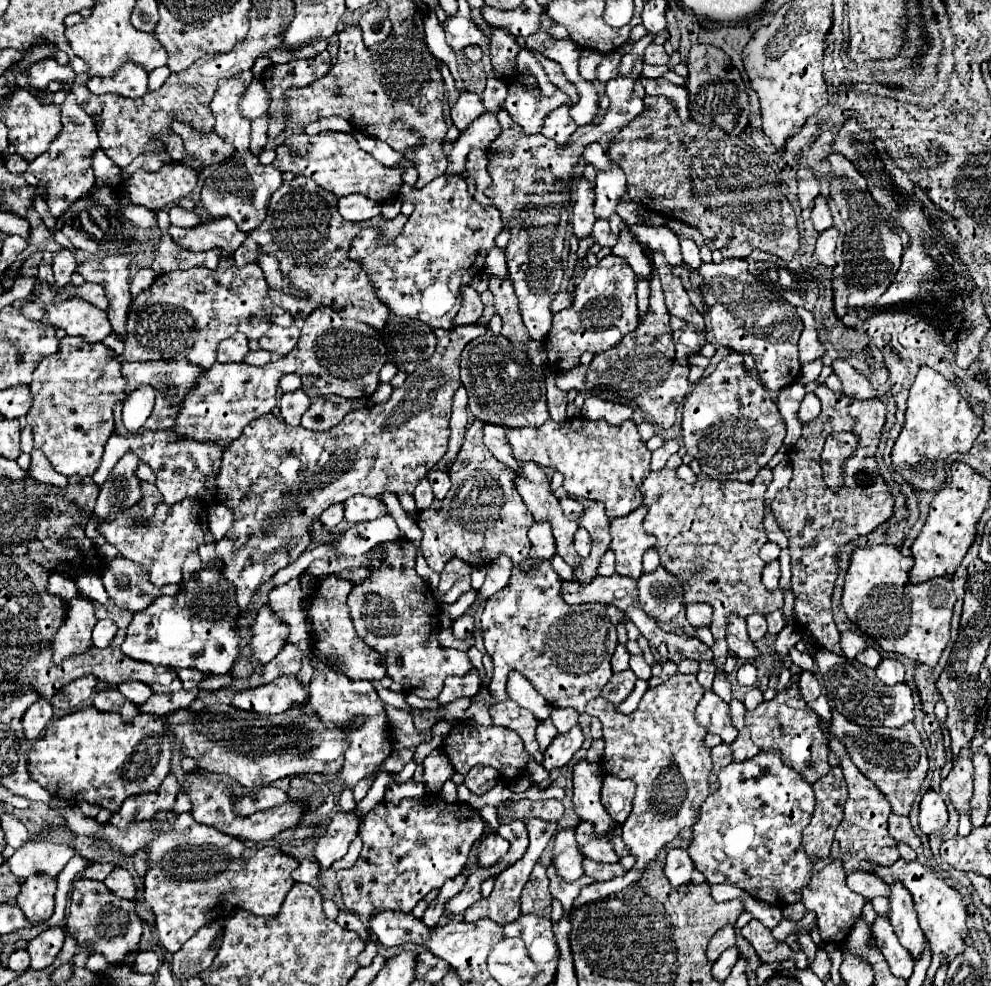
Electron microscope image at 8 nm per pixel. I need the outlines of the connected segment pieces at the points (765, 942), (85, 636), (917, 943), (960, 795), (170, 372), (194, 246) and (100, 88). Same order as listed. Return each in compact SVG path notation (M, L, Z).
M750 920L740 932L754 946L760 960L766 962L766 964L784 962L784 960L790 958L790 960L796 962L798 970L806 970L810 966L810 962L808 962L808 958L806 958L806 954L802 950L798 950L798 954L794 954L790 950L790 946L776 944L772 932L766 926L762 926L762 922L758 922L758 920Z
M74 598L68 604L66 622L60 626L58 634L54 634L52 660L54 664L64 662L74 654L84 654L92 648L92 628L98 622L94 616L94 604L86 598Z
M902 884L890 886L890 924L900 940L900 944L912 954L914 960L918 960L926 948L926 938L922 934L922 928L918 926L918 916L914 910L914 902L910 898L910 892Z
M964 748L962 754L956 758L950 774L942 780L944 796L956 806L960 814L970 814L970 798L972 798L972 788L974 788L972 772L974 772L972 752L970 748Z
M122 362L122 376L128 380L128 386L152 386L154 390L158 390L158 400L154 404L154 412L150 414L148 422L138 430L166 430L172 428L176 422L176 414L178 414L178 406L182 404L182 398L190 392L190 388L194 388L194 382L198 382L198 374L202 374L204 370L200 366L194 366L192 362Z
M230 218L208 220L206 224L194 228L194 230L170 226L170 234L180 246L184 246L188 250L204 252L208 248L222 248L228 254L234 254L234 250L238 250L248 236L242 230L238 230L238 226L234 226L234 222Z
M126 64L112 78L90 78L86 84L92 94L118 94L126 98L140 98L148 92L148 72L142 66Z

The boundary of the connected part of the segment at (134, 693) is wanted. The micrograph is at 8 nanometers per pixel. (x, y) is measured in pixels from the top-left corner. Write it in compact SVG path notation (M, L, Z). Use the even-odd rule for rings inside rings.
M126 680L126 682L122 682L120 686L118 686L118 692L122 692L130 702L134 702L134 704L142 704L142 702L146 702L148 698L150 698L150 694L152 694L152 690L150 690L150 686L146 686L144 682L134 682L134 680Z

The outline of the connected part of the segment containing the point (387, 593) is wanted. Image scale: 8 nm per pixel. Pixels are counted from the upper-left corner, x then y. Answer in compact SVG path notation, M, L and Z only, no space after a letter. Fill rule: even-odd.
M398 538L394 542L380 544L386 548L386 562L378 570L370 570L370 578L352 588L348 596L348 608L352 612L352 620L358 636L376 652L380 652L388 662L388 676L394 682L404 684L406 692L416 694L420 698L436 698L444 686L448 676L466 676L472 670L472 662L466 652L442 648L438 642L440 634L440 604L436 602L432 588L416 574L416 546L410 540Z

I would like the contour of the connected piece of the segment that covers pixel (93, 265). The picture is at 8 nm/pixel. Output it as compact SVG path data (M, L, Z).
M106 256L100 262L84 262L78 266L78 274L84 276L86 282L100 284L106 292L108 298L108 318L112 322L112 334L116 334L120 340L126 340L126 316L130 310L130 288L128 288L128 278L130 278L130 256Z

